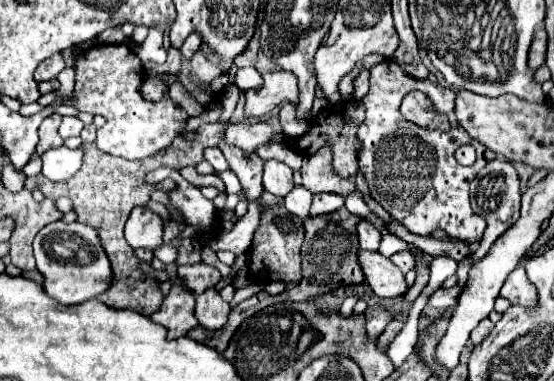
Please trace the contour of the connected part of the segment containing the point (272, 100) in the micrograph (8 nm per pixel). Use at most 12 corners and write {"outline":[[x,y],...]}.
{"outline":[[267,72],[261,90],[245,92],[245,116],[261,118],[297,100],[297,76]]}

